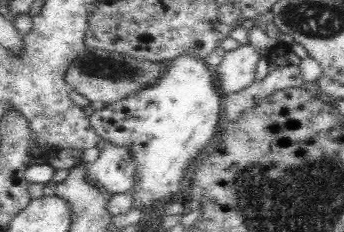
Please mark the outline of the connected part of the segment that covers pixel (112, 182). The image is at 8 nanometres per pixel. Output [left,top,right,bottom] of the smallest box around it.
[87,144,138,194]

